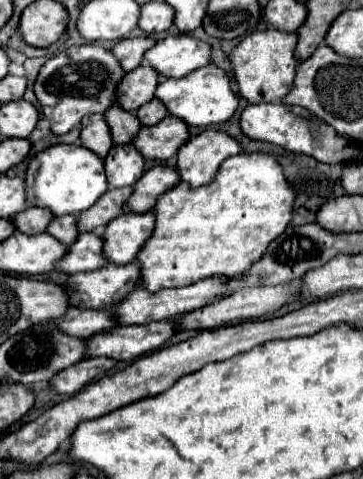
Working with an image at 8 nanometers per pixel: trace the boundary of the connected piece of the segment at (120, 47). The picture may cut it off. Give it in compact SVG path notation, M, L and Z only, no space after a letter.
M140 36L140 38L126 38L126 40L120 40L112 48L112 52L120 60L122 68L126 72L130 72L130 70L134 70L134 68L138 68L142 64L144 52L150 50L154 44L156 44L156 40L144 38L144 36Z

